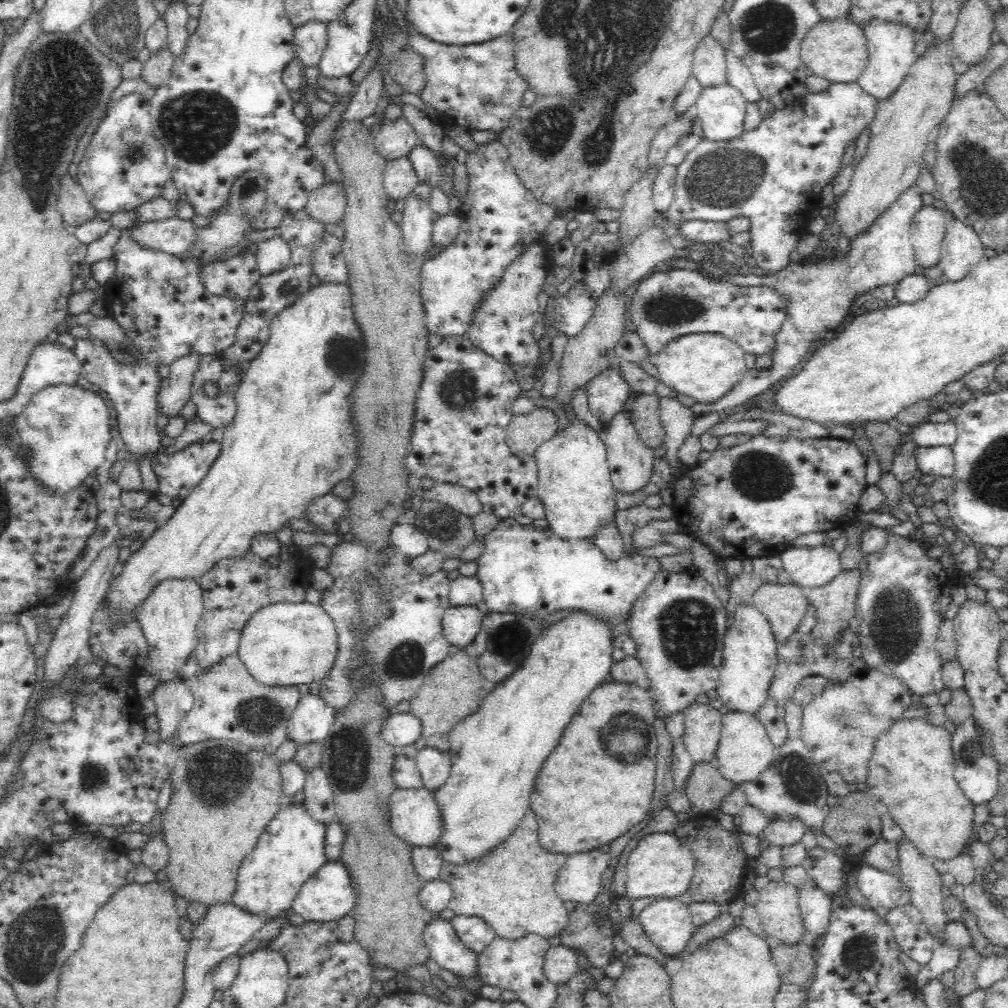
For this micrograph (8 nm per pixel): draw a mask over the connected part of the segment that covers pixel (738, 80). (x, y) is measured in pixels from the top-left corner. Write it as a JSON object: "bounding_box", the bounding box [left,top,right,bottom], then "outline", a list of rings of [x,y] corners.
{"bounding_box":[725,48,762,103],"outline":[[[730,48],[725,50],[725,61],[727,62],[727,84],[734,86],[748,103],[760,101],[762,96],[754,83],[752,73]]]}

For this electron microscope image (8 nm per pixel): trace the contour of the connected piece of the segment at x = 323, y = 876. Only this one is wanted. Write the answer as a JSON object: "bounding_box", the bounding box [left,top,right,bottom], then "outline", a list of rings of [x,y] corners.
{"bounding_box":[292,860,354,922],"outline":[[[340,860],[326,861],[308,880],[304,881],[300,892],[292,900],[292,910],[297,912],[304,920],[312,922],[328,922],[338,920],[348,915],[354,906],[354,887],[346,865]]]}

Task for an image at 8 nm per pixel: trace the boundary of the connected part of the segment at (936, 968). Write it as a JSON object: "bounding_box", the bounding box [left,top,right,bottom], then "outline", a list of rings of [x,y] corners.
{"bounding_box":[913,944,960,994],"outline":[[[945,944],[936,945],[931,959],[924,966],[921,966],[919,974],[913,979],[915,989],[922,994],[928,980],[941,978],[946,970],[956,968],[958,962],[960,962],[960,955],[958,955],[957,947],[946,946]]]}

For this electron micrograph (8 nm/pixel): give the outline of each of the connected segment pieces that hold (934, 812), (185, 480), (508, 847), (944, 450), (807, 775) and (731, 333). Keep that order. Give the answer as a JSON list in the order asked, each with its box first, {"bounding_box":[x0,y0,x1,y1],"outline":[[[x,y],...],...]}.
[{"bounding_box":[866,718,975,860],"outline":[[[901,718],[876,739],[874,754],[868,765],[866,793],[891,814],[905,837],[925,858],[952,860],[964,854],[967,846],[975,839],[973,830],[975,804],[966,798],[954,778],[954,755],[950,744],[951,734],[943,725],[934,726],[926,721],[926,718],[914,720]]]},{"bounding_box":[151,441,220,498],"outline":[[[198,441],[184,446],[182,450],[175,452],[172,456],[168,454],[159,454],[151,461],[151,468],[154,470],[158,480],[159,488],[156,493],[161,492],[174,498],[184,498],[192,492],[192,488],[206,476],[210,464],[216,460],[220,452],[220,443],[217,441],[203,442]]]},{"bounding_box":[439,810,569,940],"outline":[[[528,810],[518,828],[512,832],[512,836],[506,842],[496,845],[487,855],[463,865],[443,863],[439,878],[450,885],[453,894],[447,908],[456,916],[480,917],[494,929],[497,937],[506,940],[516,940],[532,933],[546,939],[557,936],[569,923],[569,912],[562,905],[564,901],[554,890],[558,870],[566,864],[567,855],[544,850],[536,836],[536,830],[538,826],[534,812]]]},{"bounding_box":[916,446,955,477],"outline":[[[920,446],[916,452],[917,468],[923,474],[951,477],[955,469],[955,456],[952,446]]]},{"bounding_box":[738,676,831,836],"outline":[[[805,676],[802,678],[802,680],[796,685],[796,688],[794,688],[790,701],[785,705],[785,716],[782,718],[782,721],[783,727],[787,731],[787,739],[780,748],[775,749],[774,760],[770,765],[770,768],[761,772],[760,776],[756,777],[756,780],[738,784],[741,786],[749,804],[760,810],[764,816],[768,817],[769,821],[785,819],[785,817],[796,817],[796,819],[804,823],[806,830],[812,832],[814,836],[818,832],[823,832],[826,815],[831,811],[831,807],[828,806],[828,803],[826,802],[829,796],[829,790],[827,782],[823,777],[823,771],[813,761],[808,747],[806,747],[802,740],[801,731],[803,728],[803,711],[817,694],[822,692],[826,682],[827,680],[823,676]]]},{"bounding_box":[628,268,787,356],"outline":[[[681,268],[652,272],[639,281],[631,300],[628,317],[652,355],[672,338],[710,332],[728,337],[748,354],[760,356],[771,352],[775,334],[787,315],[785,298],[770,286],[743,287],[728,281],[712,281],[697,271]]]}]

